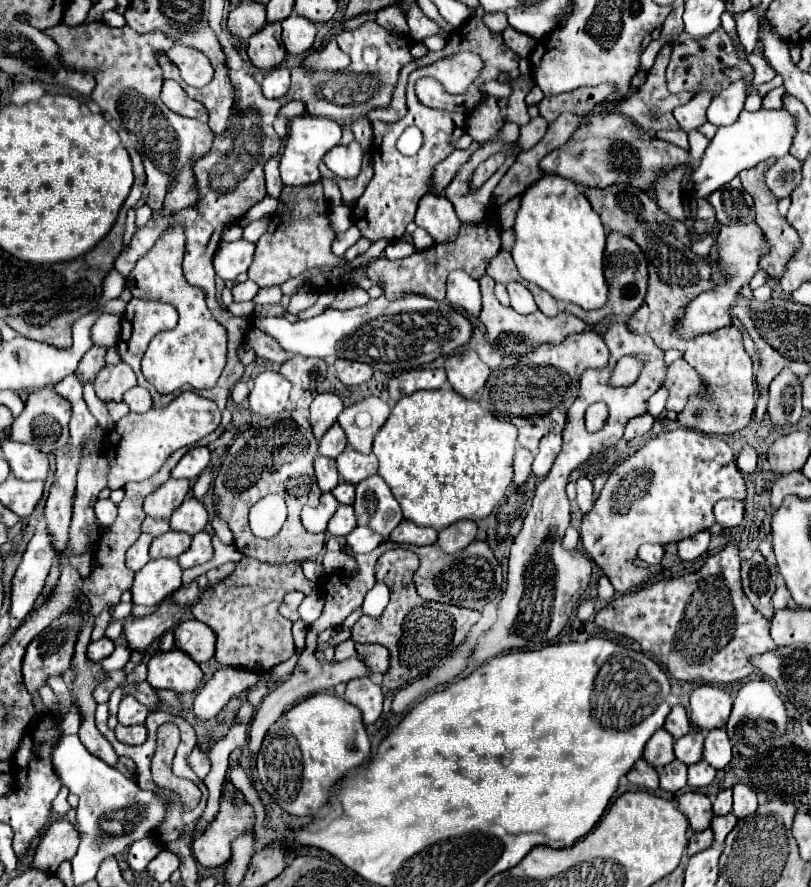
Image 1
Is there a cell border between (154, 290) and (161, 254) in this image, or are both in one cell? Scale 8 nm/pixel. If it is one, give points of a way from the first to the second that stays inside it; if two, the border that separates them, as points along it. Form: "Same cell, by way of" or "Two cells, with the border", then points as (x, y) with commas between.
Same cell, by way of (160, 286)

